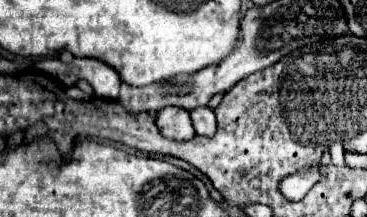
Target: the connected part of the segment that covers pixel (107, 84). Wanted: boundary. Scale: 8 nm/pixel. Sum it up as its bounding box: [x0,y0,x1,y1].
[36,58,122,100]

